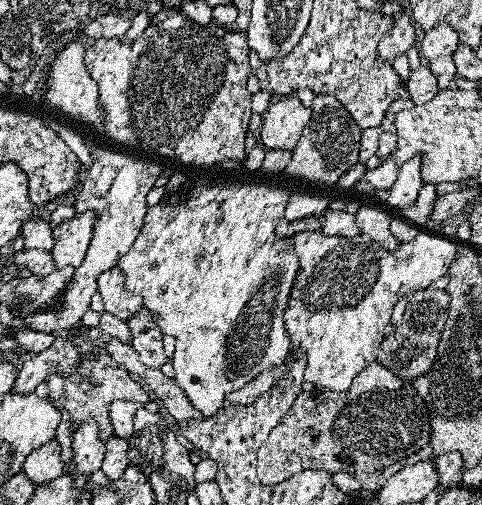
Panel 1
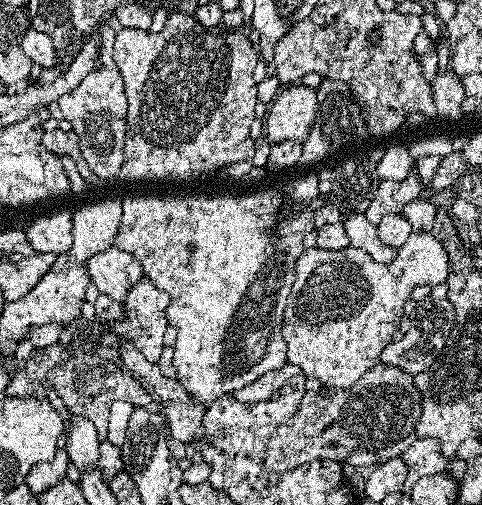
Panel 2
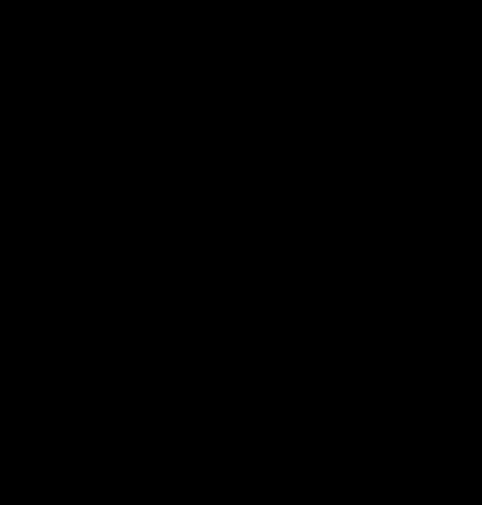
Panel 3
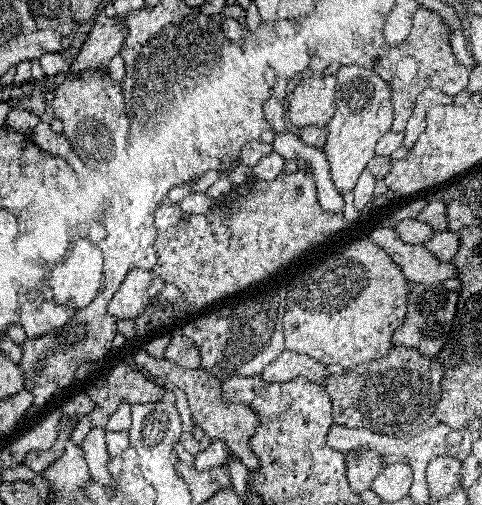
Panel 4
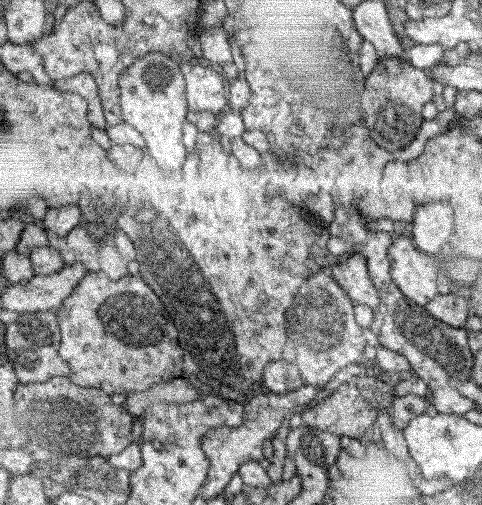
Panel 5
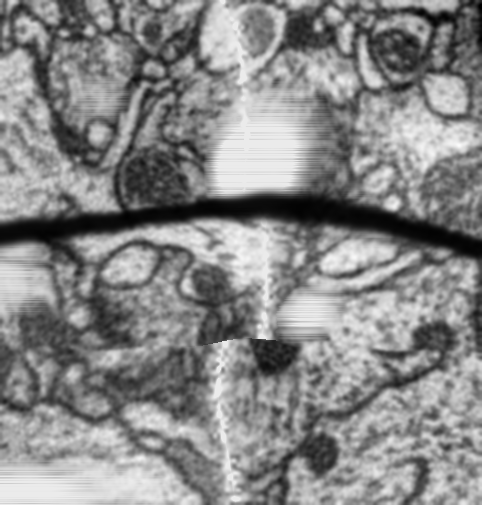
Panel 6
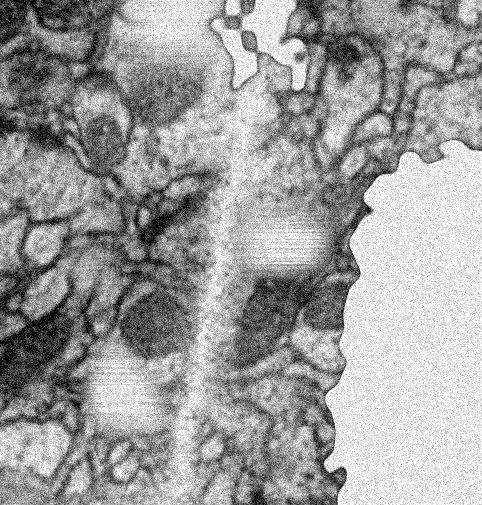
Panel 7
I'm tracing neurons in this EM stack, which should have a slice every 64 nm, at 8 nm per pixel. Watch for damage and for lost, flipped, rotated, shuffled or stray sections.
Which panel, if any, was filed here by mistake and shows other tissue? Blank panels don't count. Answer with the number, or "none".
6

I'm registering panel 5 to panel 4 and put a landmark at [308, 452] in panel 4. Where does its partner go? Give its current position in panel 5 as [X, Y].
[162, 476]

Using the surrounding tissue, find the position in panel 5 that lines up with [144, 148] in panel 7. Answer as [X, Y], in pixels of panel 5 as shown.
[346, 134]

